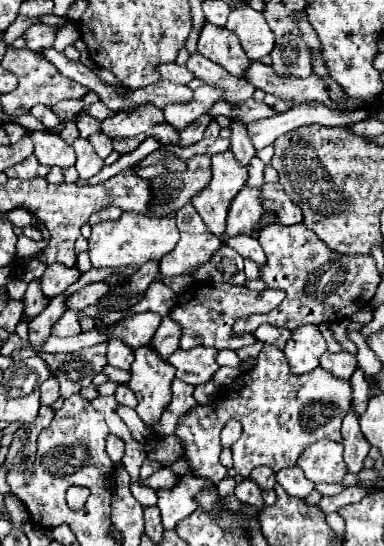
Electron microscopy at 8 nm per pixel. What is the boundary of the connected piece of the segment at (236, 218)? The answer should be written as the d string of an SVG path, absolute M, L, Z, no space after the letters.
M244 185L242 191L234 197L234 203L230 203L228 225L226 225L222 241L226 241L232 235L238 235L238 233L252 233L254 225L258 223L260 215L264 213L260 189L262 187Z

